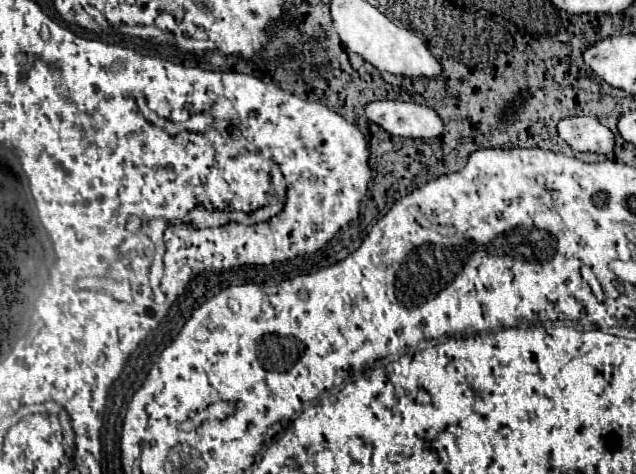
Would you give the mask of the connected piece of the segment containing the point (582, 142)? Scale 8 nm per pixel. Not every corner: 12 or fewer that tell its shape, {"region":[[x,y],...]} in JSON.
{"region":[[566,117],[558,135],[574,151],[610,153],[612,131],[596,117]]}

